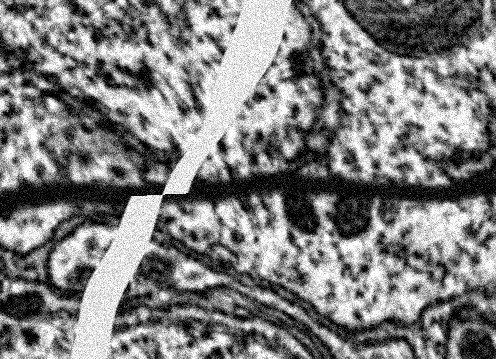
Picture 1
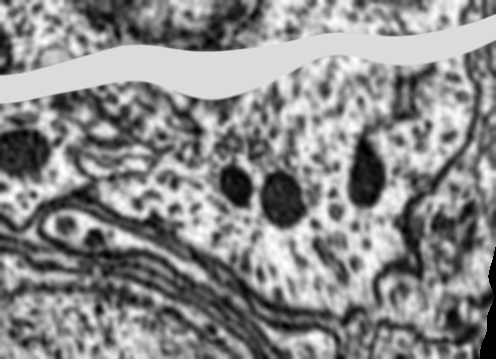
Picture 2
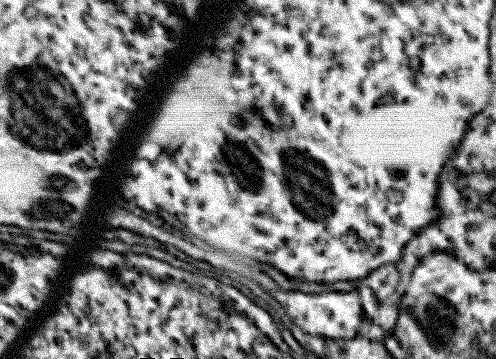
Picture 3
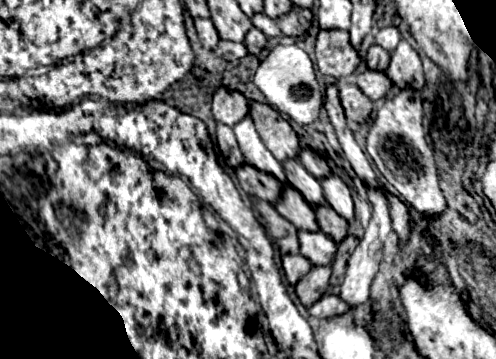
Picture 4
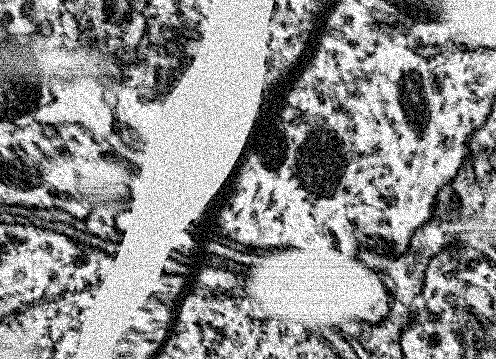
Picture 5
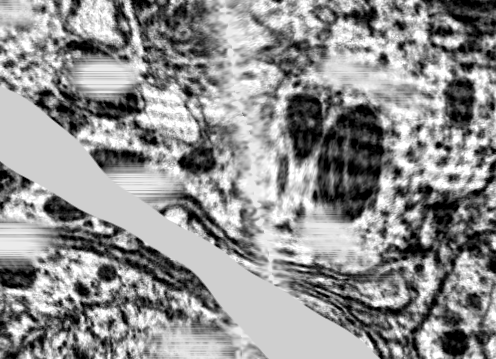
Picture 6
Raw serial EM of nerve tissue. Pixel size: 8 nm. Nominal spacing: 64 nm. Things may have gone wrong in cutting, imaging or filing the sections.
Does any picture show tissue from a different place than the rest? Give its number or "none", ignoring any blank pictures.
4

